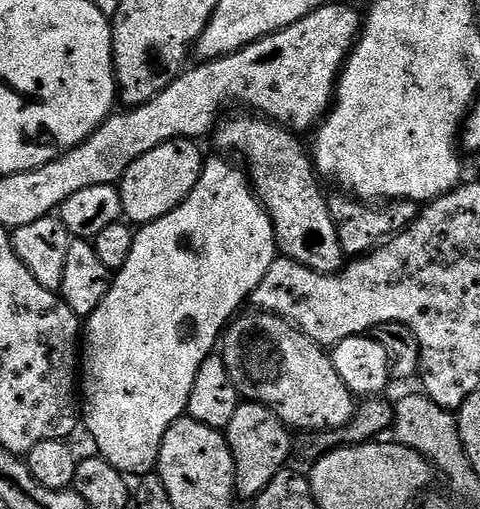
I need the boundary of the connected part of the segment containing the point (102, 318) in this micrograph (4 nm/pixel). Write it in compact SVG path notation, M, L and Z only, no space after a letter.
M218 156L215 162L207 161L203 165L196 188L192 188L189 196L179 206L172 208L168 216L160 216L160 220L149 222L135 233L132 252L128 252L128 261L124 268L113 275L110 291L104 296L96 312L92 312L84 322L84 337L80 342L80 398L84 403L84 430L86 426L87 432L94 437L94 446L98 449L95 451L106 458L112 468L127 476L148 474L157 467L160 444L168 428L172 428L174 421L186 414L186 405L192 396L192 384L196 384L196 372L200 372L200 364L204 364L204 360L215 353L226 327L243 309L242 301L245 298L247 301L253 295L260 280L264 280L268 268L272 268L275 258L280 254L278 245L274 243L272 220L266 215L266 209L259 202L257 193L248 185L247 171L242 168L237 170L225 161L229 162L222 156Z

